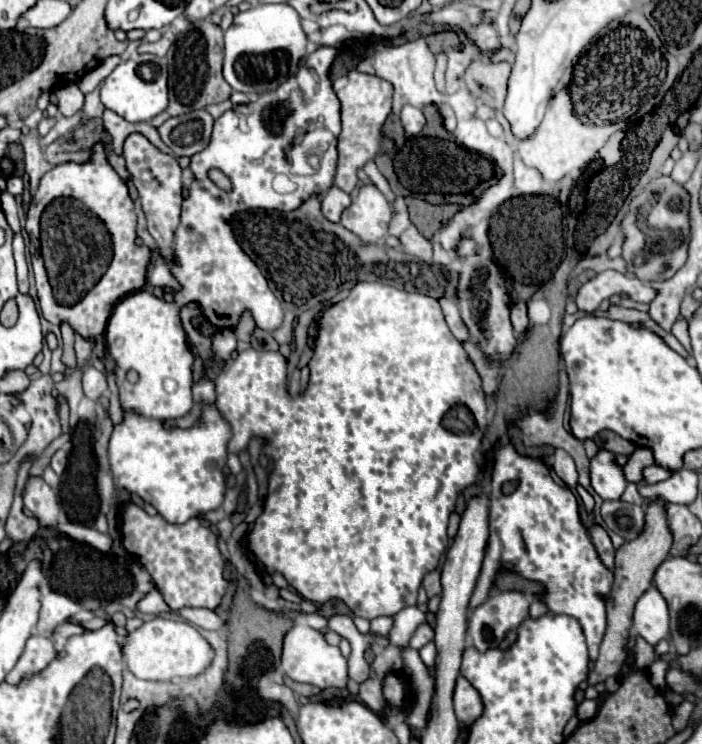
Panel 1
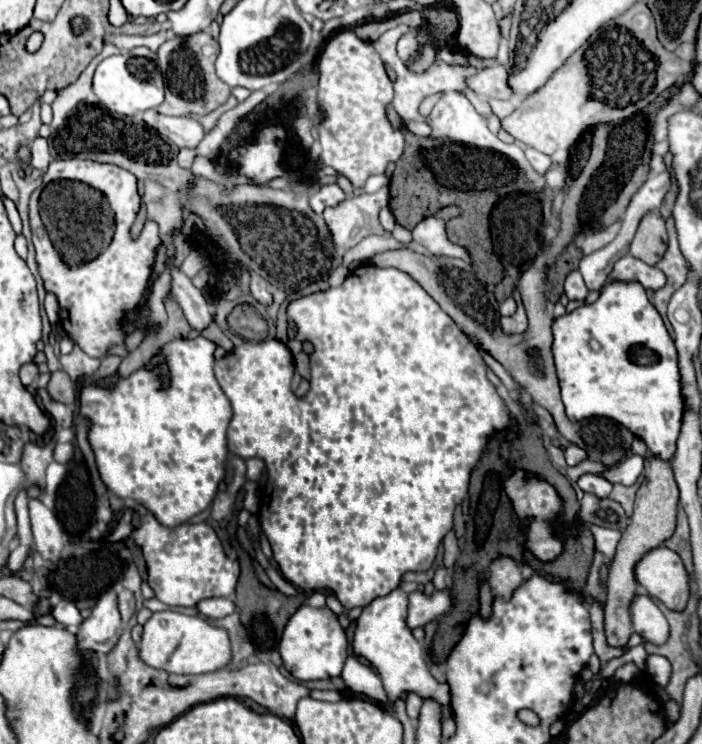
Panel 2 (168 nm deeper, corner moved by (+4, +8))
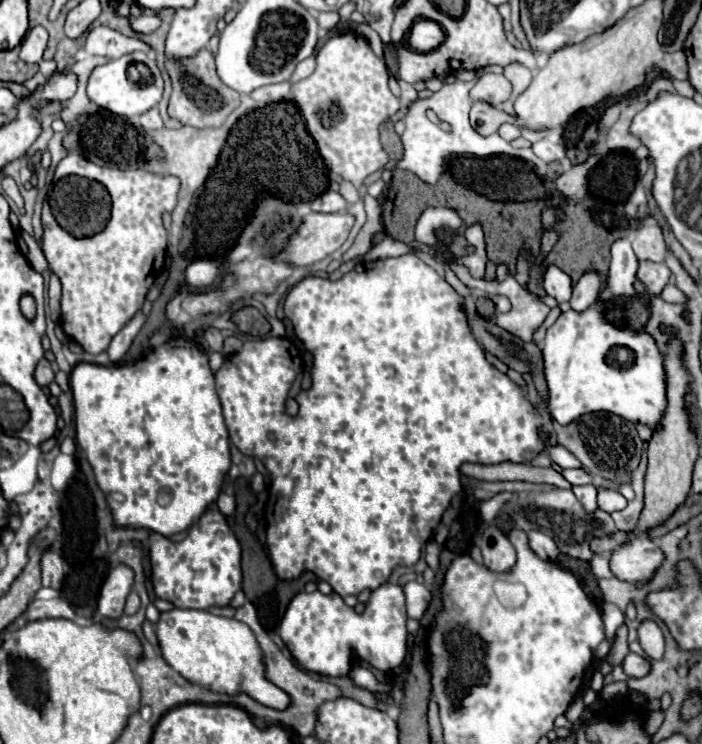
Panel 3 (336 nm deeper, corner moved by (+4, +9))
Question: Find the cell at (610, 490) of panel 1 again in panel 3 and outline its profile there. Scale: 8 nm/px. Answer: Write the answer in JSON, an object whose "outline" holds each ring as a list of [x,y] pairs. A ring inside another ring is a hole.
{"outline":[[[580,485],[580,487],[572,487],[574,495],[580,499],[580,503],[584,505],[586,511],[594,511],[598,507],[596,503],[596,485]]]}

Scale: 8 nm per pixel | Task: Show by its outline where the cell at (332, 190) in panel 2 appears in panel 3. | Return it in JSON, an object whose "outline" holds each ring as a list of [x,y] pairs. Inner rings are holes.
{"outline":[[[326,191],[320,197],[316,197],[310,203],[310,207],[312,207],[312,211],[320,211],[320,213],[338,213],[338,211],[348,209],[348,203],[344,201],[344,197],[340,193]]]}

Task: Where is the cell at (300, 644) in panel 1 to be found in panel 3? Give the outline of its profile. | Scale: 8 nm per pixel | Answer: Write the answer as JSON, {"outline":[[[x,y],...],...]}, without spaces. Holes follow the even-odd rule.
{"outline":[[[384,583],[372,591],[370,601],[364,607],[364,613],[358,614],[354,609],[346,607],[340,595],[322,595],[314,593],[298,593],[280,623],[280,637],[296,663],[304,667],[304,671],[328,675],[328,677],[344,677],[352,668],[352,651],[372,667],[394,673],[408,675],[402,667],[408,651],[408,631],[406,631],[406,599],[400,585]]]}

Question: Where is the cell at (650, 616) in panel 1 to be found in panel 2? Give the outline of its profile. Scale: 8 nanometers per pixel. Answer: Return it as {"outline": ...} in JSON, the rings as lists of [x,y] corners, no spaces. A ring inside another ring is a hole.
{"outline":[[[638,596],[630,610],[634,632],[640,634],[646,642],[660,646],[668,640],[668,622],[660,608],[650,600],[650,596]]]}

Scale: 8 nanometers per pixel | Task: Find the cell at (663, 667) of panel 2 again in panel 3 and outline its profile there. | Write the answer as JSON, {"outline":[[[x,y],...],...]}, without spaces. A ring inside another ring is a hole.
{"outline":[[[628,653],[624,659],[624,671],[630,677],[644,677],[650,671],[650,661],[636,653]]]}

